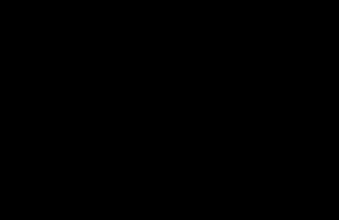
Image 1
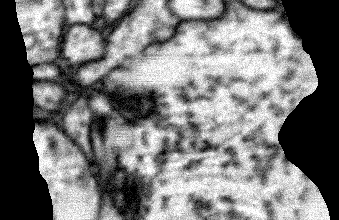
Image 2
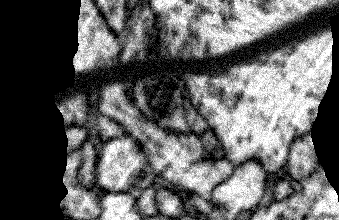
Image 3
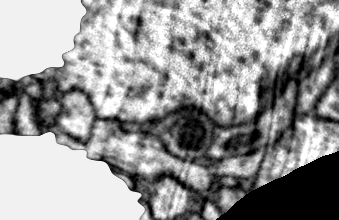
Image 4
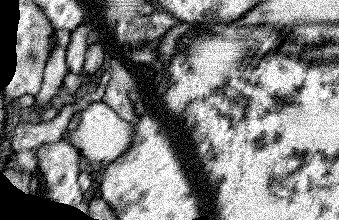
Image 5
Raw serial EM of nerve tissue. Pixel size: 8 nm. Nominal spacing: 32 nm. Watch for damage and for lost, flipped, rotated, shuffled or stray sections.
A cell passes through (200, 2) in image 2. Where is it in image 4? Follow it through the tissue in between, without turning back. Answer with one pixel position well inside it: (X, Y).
(75, 121)

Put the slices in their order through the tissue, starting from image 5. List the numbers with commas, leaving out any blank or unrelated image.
5, 3, 4, 2

